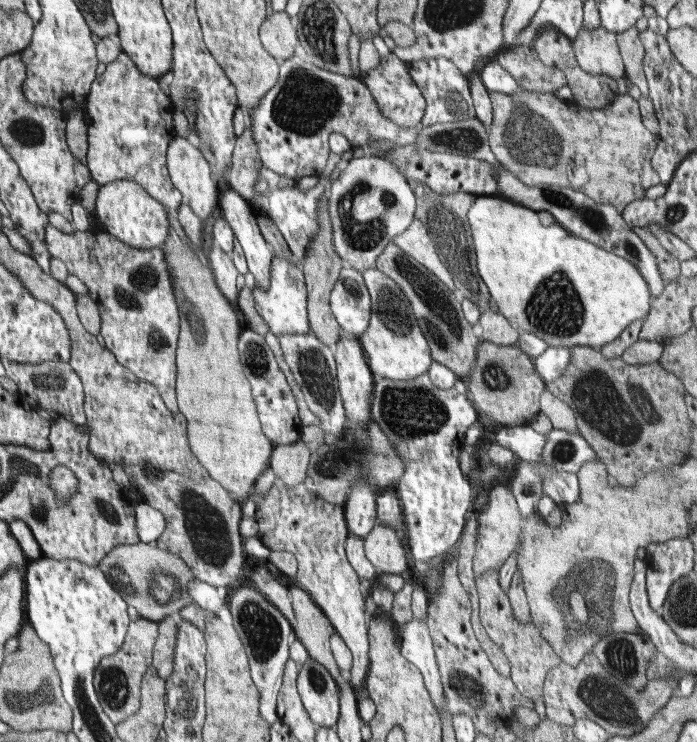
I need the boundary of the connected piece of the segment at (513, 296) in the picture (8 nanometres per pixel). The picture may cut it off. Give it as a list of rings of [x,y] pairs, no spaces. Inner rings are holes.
[[[477,195],[466,213],[471,233],[473,234],[474,250],[477,253],[477,269],[486,286],[490,288],[492,300],[496,302],[500,314],[506,315],[510,322],[522,331],[532,332],[532,334],[542,338],[550,348],[568,348],[573,346],[589,346],[595,349],[601,349],[602,346],[613,342],[626,327],[632,325],[634,321],[645,318],[649,314],[651,307],[651,292],[649,284],[641,275],[640,270],[629,260],[604,250],[596,246],[593,242],[588,242],[583,238],[574,236],[558,223],[546,226],[540,221],[540,215],[534,209],[519,205],[517,202],[506,201],[492,195]]]

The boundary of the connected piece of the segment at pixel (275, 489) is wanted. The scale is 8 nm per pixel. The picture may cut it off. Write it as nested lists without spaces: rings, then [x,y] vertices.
[[[275,478],[270,490],[264,495],[255,495],[258,502],[255,519],[258,522],[258,537],[270,550],[288,550],[296,557],[298,586],[317,602],[333,629],[343,638],[353,654],[353,663],[347,673],[352,687],[358,691],[365,686],[368,676],[368,628],[364,596],[360,590],[358,573],[348,559],[345,544],[348,541],[348,523],[343,506],[326,502],[319,494],[310,492],[304,483],[289,487],[280,478]]]

